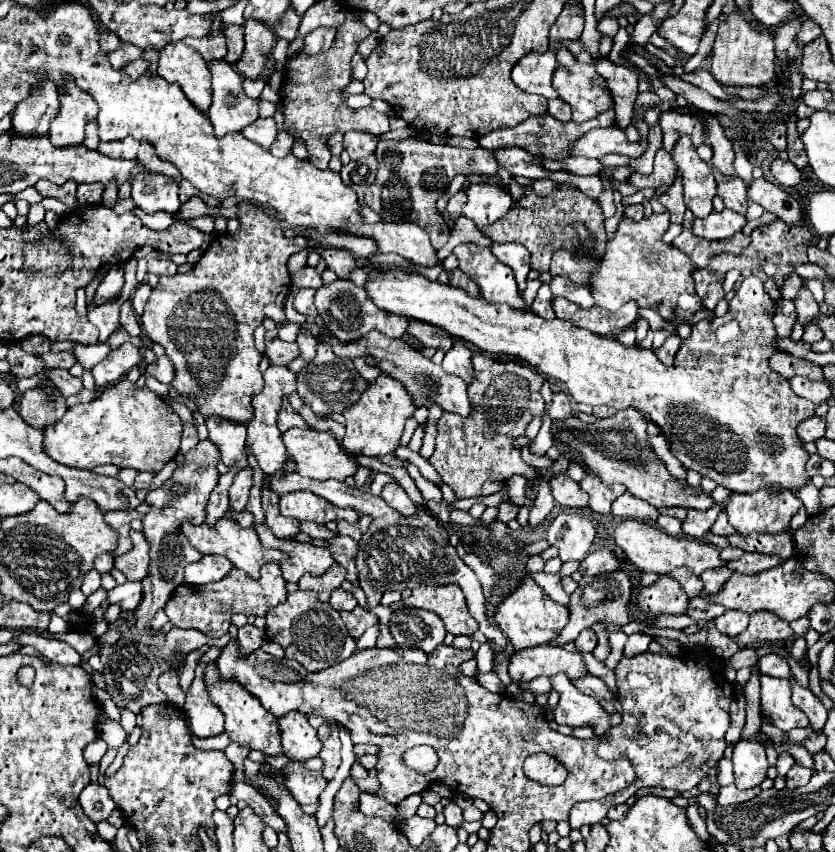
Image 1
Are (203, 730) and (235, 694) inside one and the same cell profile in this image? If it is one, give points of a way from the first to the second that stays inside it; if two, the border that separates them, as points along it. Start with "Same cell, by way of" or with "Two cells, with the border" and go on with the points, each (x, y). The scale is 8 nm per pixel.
Two cells, with the border (215, 663), (209, 663), (206, 666), (204, 682), (206, 690), (210, 695), (210, 700), (222, 710), (225, 716), (225, 731)

